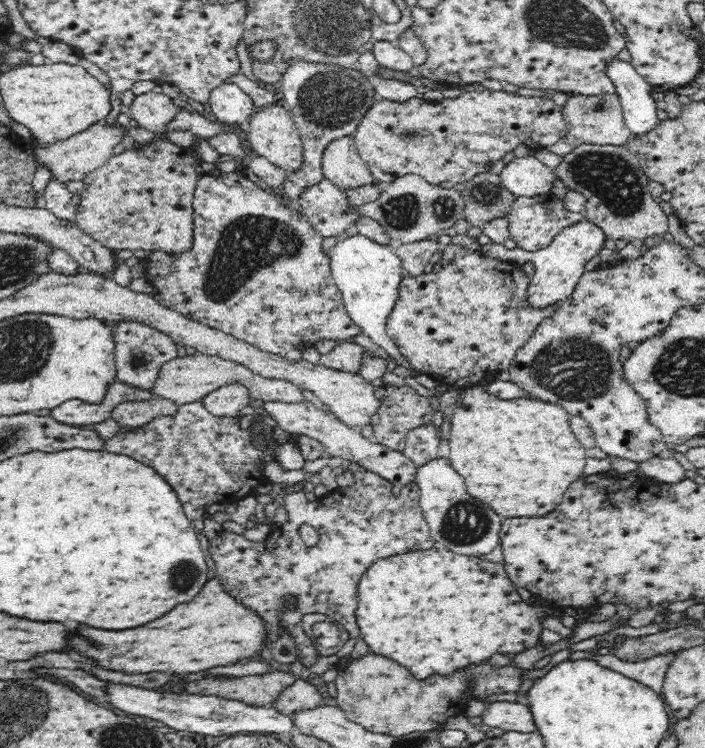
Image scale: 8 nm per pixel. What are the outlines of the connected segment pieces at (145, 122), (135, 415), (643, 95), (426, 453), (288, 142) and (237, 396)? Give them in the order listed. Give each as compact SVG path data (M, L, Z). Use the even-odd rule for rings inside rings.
M150 91L136 96L127 112L142 128L154 134L167 134L168 123L179 109L166 94Z
M155 398L149 402L126 402L120 404L112 413L112 417L121 424L123 429L142 428L160 416L174 416L179 405L173 401Z
M614 60L608 64L608 75L616 86L624 109L624 120L635 138L650 134L660 123L656 101L650 96L650 85L644 82L631 63Z
M432 422L409 430L405 438L405 449L402 452L417 466L434 460L440 448L441 439L438 431L439 428Z
M271 105L256 110L245 124L245 145L249 150L254 150L258 156L267 158L272 164L283 168L285 171L302 170L304 162L303 144L291 114L279 105Z
M228 384L203 396L199 401L204 409L214 417L234 418L243 408L248 406L251 397L243 384Z

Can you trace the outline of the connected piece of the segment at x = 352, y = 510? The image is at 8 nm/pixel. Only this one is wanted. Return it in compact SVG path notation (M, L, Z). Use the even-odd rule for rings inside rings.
M357 461L345 464L344 468L355 476L352 486L336 488L331 494L322 495L314 502L307 501L302 491L286 494L284 503L289 520L283 525L276 524L266 539L250 542L244 539L243 535L223 530L214 540L208 541L208 554L214 561L215 574L224 585L224 589L232 596L240 598L252 610L256 610L268 622L272 640L276 640L276 630L278 630L276 622L278 622L278 626L284 627L296 641L298 659L308 667L315 661L301 625L301 620L306 614L318 612L318 614L326 614L326 616L334 618L337 624L349 634L349 639L339 650L338 656L342 660L350 658L354 644L360 638L360 630L358 630L358 622L356 622L356 608L358 608L356 586L358 586L358 580L362 578L362 574L380 558L437 546L432 538L428 521L424 518L419 503L420 489L415 481L403 486L400 495L396 497L392 494L390 481L364 468ZM300 524L310 524L318 532L319 539L316 545L308 547L302 541L297 529ZM279 614L287 617L284 625L279 622Z

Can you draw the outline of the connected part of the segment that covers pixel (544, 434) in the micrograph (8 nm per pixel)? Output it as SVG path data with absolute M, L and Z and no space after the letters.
M482 386L465 388L462 406L456 409L451 420L450 464L466 478L468 494L490 504L500 516L506 518L542 517L558 508L564 492L584 475L586 448L576 440L570 430L570 414L560 406L538 399L513 398L500 400L490 396Z

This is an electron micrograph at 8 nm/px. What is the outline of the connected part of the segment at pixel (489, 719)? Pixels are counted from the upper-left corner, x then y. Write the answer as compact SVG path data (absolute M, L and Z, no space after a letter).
M514 700L486 704L486 710L481 717L488 726L502 728L505 732L537 732L530 707Z

